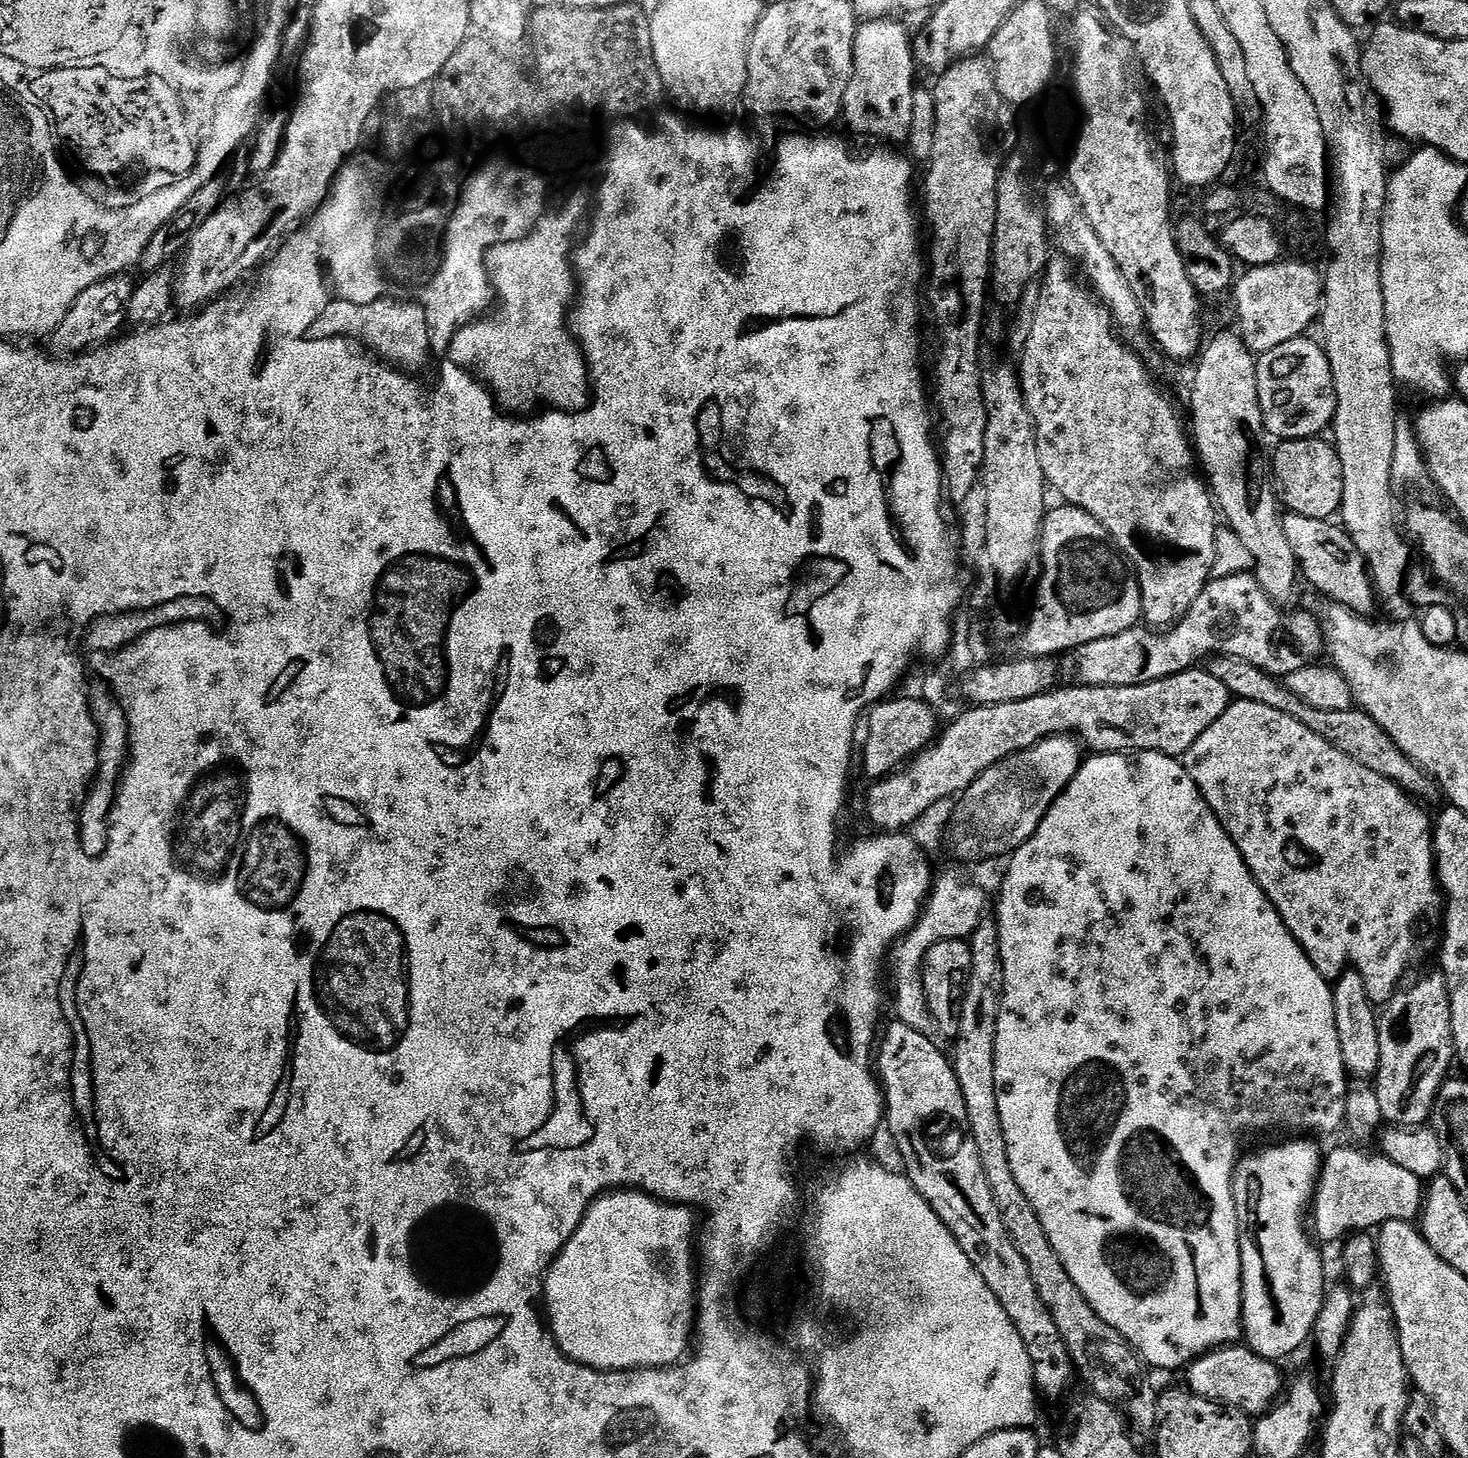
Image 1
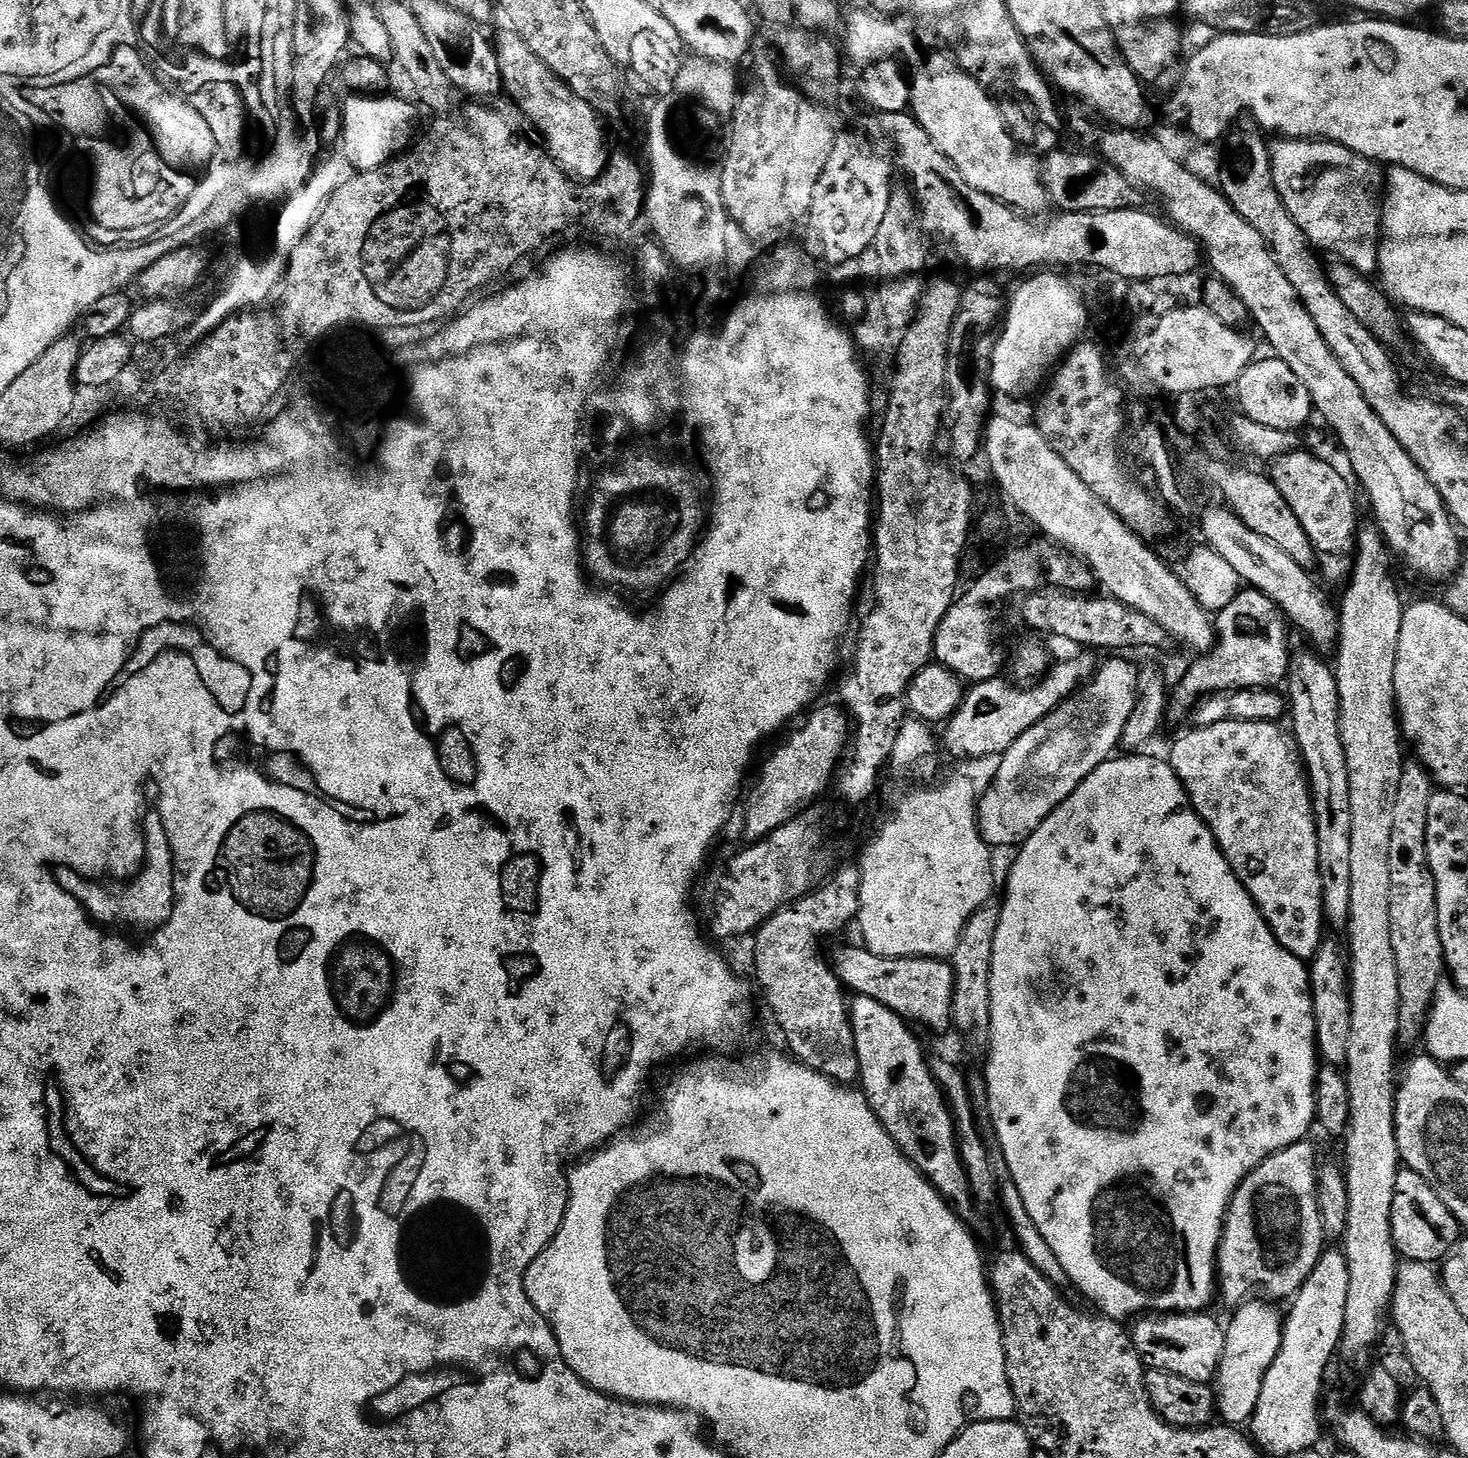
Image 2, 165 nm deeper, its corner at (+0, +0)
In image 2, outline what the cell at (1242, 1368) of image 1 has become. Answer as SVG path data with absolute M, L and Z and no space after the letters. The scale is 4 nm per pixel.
M1207 1311L1177 1312L1175 1314L1145 1314L1131 1325L1132 1344L1138 1350L1145 1369L1166 1370L1166 1374L1178 1374L1178 1378L1190 1378L1190 1382L1211 1385L1220 1367L1220 1355L1224 1349L1224 1328Z

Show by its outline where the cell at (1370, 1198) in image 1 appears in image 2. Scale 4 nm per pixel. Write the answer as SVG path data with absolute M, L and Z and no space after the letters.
M1308 1143L1291 1144L1281 1152L1275 1152L1236 1187L1228 1213L1224 1216L1220 1248L1216 1251L1218 1296L1231 1306L1247 1304L1249 1300L1281 1302L1295 1297L1326 1251L1322 1218L1316 1201L1318 1159L1315 1146Z

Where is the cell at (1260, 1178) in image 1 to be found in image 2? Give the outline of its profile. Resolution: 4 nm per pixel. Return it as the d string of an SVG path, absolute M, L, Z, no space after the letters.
M1249 1300L1235 1309L1232 1321L1224 1328L1224 1349L1220 1355L1220 1367L1216 1370L1214 1391L1218 1416L1225 1425L1244 1426L1251 1421L1258 1406L1258 1394L1262 1394L1262 1382L1270 1362L1278 1358L1284 1333L1284 1316L1277 1305L1263 1300Z

